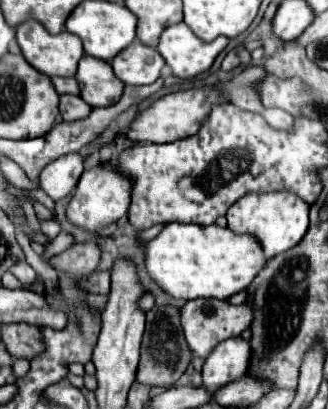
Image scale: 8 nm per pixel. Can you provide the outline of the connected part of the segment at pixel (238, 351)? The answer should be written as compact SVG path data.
M241 336L221 342L203 366L203 386L211 392L235 382L247 374L251 360L251 344Z

